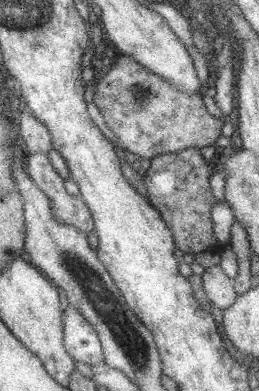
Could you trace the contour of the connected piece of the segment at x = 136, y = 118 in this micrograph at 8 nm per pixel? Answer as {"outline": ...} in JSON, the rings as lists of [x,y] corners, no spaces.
{"outline":[[[121,54],[112,59],[103,78],[97,81],[92,103],[130,158],[151,159],[185,148],[215,147],[223,122],[207,113],[201,95],[178,91],[158,74]]]}

